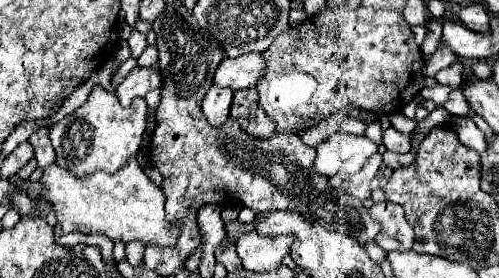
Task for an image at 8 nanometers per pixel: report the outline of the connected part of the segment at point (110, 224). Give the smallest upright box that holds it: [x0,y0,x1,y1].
[40,157,178,247]

